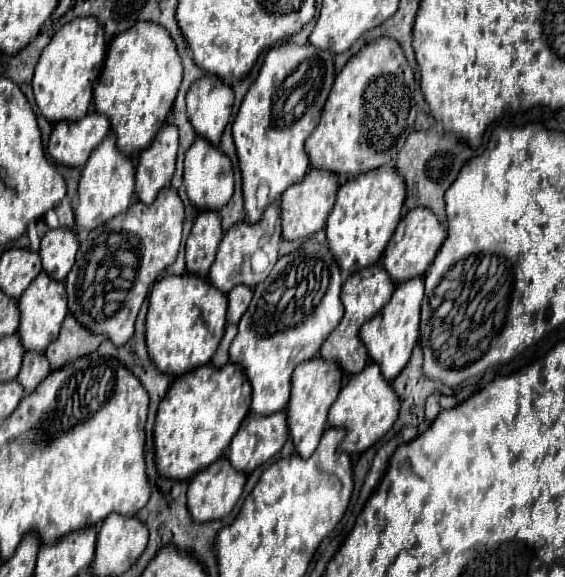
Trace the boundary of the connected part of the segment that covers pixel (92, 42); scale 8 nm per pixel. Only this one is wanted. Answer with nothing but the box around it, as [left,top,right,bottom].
[32,16,106,122]

